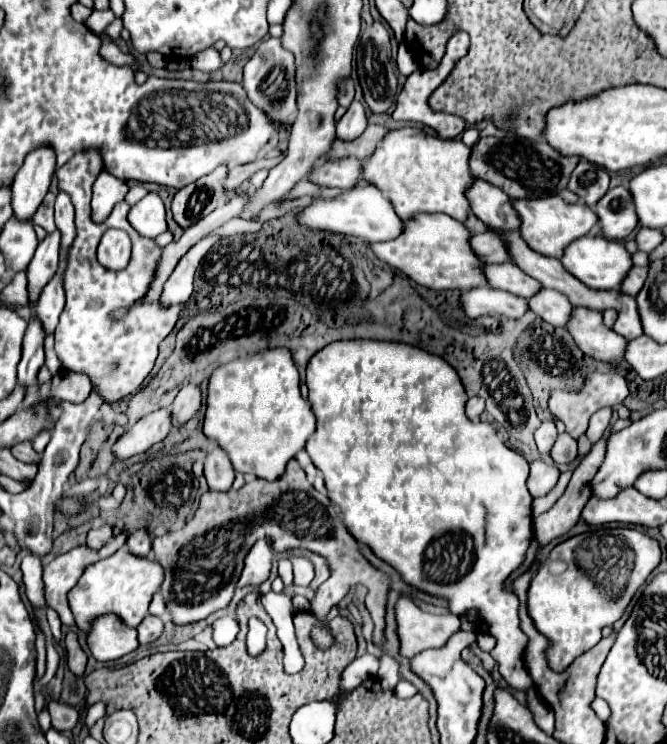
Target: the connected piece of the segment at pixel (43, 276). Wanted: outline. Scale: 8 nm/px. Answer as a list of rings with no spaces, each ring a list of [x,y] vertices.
[[[59,231],[45,237],[39,243],[35,257],[27,267],[27,291],[29,303],[37,303],[43,287],[49,283],[51,275],[55,275],[55,267],[59,263]]]

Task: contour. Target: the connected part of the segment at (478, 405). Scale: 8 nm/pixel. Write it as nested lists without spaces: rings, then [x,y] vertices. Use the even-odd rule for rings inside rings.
[[[469,397],[467,401],[467,417],[471,421],[479,421],[479,415],[485,411],[485,401],[481,397]]]

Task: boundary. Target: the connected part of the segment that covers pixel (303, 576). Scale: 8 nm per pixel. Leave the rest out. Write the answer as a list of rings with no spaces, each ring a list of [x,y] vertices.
[[[291,557],[293,563],[293,585],[307,587],[313,579],[313,563],[305,557]]]

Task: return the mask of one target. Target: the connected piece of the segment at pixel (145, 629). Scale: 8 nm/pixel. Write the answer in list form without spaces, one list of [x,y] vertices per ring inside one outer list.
[[[147,615],[143,619],[143,623],[137,627],[137,631],[139,631],[139,643],[141,645],[151,643],[163,633],[163,621],[159,617],[155,617],[155,615]]]

